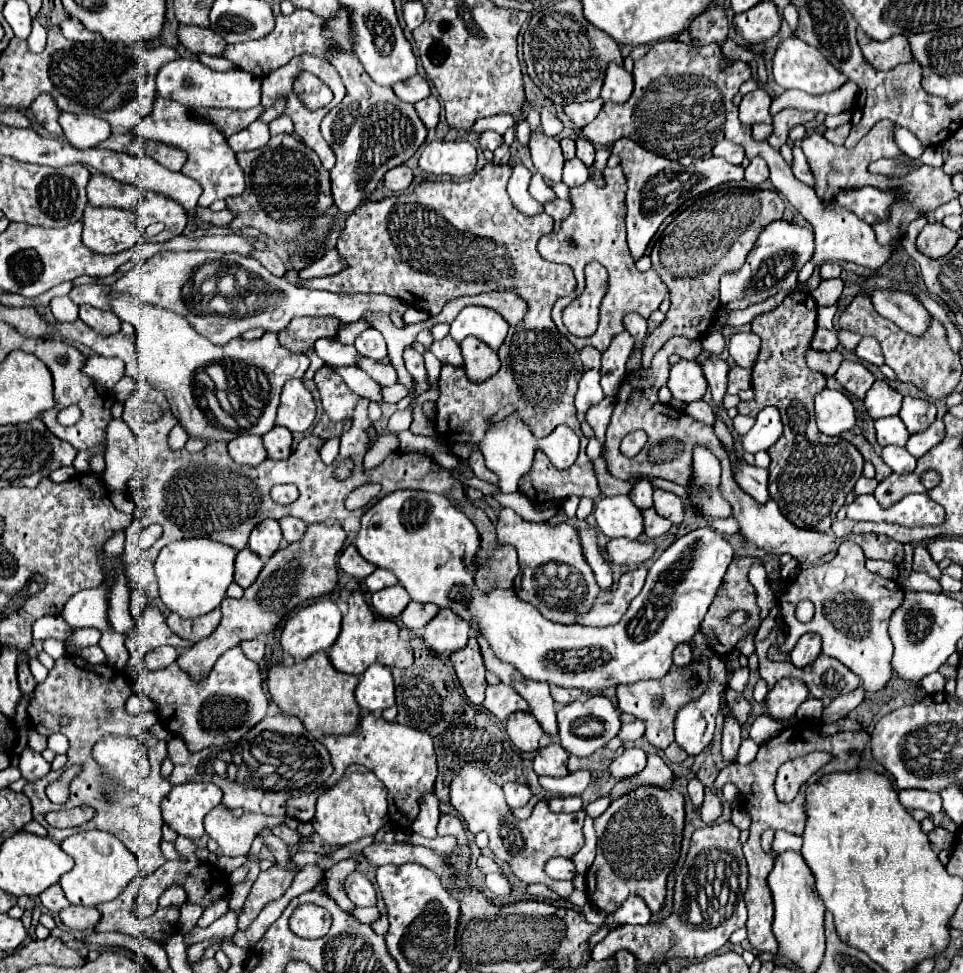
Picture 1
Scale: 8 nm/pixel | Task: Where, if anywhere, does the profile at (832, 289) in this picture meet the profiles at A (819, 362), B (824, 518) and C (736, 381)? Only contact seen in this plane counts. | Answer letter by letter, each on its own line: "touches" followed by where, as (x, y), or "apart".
A: apart
B: touches (813, 299)
C: apart

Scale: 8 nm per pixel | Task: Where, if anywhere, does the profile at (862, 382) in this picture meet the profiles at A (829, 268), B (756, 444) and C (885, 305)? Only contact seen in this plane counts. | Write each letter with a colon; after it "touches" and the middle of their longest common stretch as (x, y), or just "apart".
A: apart
B: apart
C: apart

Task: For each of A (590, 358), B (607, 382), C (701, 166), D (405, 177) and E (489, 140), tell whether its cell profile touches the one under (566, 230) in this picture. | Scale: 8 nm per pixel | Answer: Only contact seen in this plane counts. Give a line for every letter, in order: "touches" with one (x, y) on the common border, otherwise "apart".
A: touches (592, 347)
B: touches (611, 341)
C: touches (625, 214)
D: apart
E: apart

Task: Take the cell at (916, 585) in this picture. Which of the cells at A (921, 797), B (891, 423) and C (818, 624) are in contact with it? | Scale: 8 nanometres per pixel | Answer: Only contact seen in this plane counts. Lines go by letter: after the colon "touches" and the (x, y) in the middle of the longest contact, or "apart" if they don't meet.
A: apart
B: apart
C: touches (899, 585)

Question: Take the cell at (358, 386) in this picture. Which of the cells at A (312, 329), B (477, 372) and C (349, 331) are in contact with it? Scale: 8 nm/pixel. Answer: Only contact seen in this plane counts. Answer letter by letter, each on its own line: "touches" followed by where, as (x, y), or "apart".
A: apart
B: apart
C: apart

